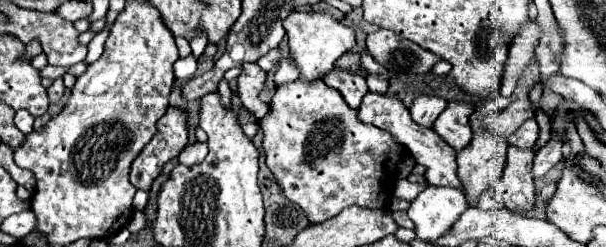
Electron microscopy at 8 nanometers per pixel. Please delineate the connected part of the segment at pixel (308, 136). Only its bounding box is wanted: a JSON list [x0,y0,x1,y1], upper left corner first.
[258,79,410,223]

